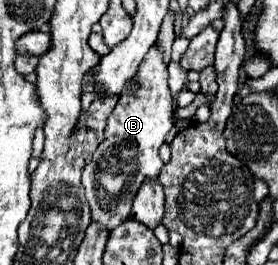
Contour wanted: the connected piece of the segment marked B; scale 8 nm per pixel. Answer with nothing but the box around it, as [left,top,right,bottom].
[83,44,175,230]

